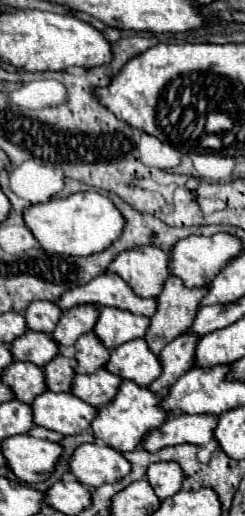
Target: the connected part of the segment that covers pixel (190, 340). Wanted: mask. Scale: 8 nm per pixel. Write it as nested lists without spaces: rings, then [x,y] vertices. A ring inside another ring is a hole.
[[[184,332],[176,340],[164,346],[160,352],[160,362],[162,362],[162,374],[150,384],[150,388],[158,394],[168,394],[170,386],[186,374],[186,370],[194,368],[196,364],[196,346],[198,346],[198,334]]]

